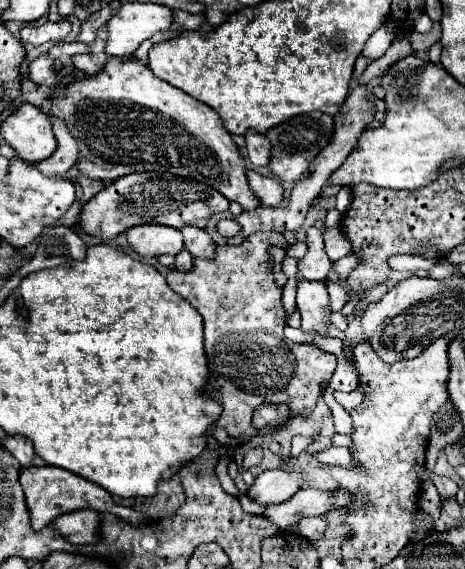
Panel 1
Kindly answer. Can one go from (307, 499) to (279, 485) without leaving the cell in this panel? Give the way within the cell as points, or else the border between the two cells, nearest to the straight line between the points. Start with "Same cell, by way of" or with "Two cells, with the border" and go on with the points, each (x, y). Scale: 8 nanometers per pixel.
Two cells, with the border (264, 507), (286, 502), (295, 492), (302, 489)

